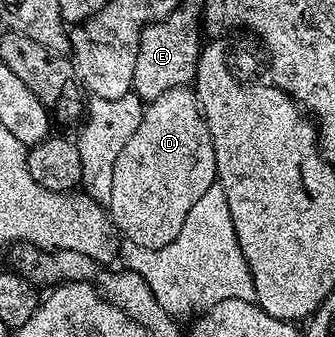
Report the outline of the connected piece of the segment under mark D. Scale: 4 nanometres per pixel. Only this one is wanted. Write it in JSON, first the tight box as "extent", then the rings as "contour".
{"extent":[107,87,217,249],"contour":[[[182,87],[171,91],[163,91],[156,94],[150,101],[153,102],[148,102],[145,105],[145,113],[141,117],[139,127],[135,127],[135,135],[131,135],[131,139],[127,139],[127,147],[123,147],[123,151],[119,151],[119,159],[115,159],[115,179],[111,179],[111,199],[107,203],[107,212],[118,234],[125,241],[139,243],[139,247],[147,247],[148,249],[162,249],[167,247],[167,243],[171,243],[177,238],[183,227],[183,219],[187,219],[187,211],[191,211],[191,206],[202,197],[203,191],[207,191],[207,187],[215,184],[217,164],[215,163],[215,147],[211,143],[211,131],[207,131],[205,116],[201,114],[197,94],[193,92],[192,88]]]}

